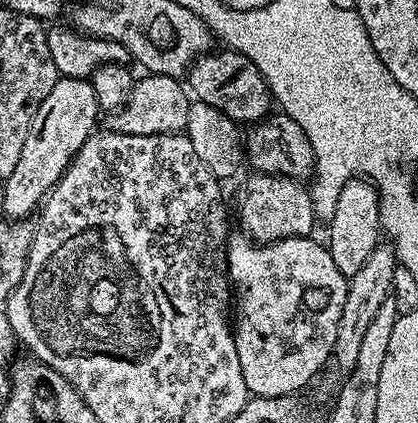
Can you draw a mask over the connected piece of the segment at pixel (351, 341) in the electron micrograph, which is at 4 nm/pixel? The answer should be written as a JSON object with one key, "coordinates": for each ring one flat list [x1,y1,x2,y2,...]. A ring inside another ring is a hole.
{"coordinates":[[380,243,375,250,365,259,365,267,357,271,347,282,347,294,345,295,345,307,341,307,341,319,335,336,335,351,333,365,340,369,340,374,350,373,353,363,357,363,357,354,361,348,361,342,369,323,373,323,373,315,377,315,381,303,389,299,393,275,397,268,395,251,390,244]]}

